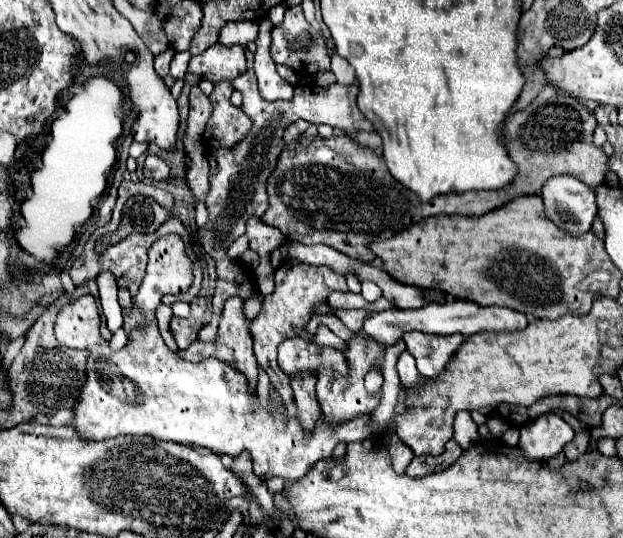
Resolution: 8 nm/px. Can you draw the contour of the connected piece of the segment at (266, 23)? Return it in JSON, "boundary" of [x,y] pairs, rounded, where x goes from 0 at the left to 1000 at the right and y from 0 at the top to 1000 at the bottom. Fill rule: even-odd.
{"boundary":[[[432,33],[416,39],[413,97],[409,97],[409,138],[416,149],[416,171],[425,186],[467,186],[470,160],[461,156],[441,130],[438,108],[432,104],[432,56],[438,52]]]}

